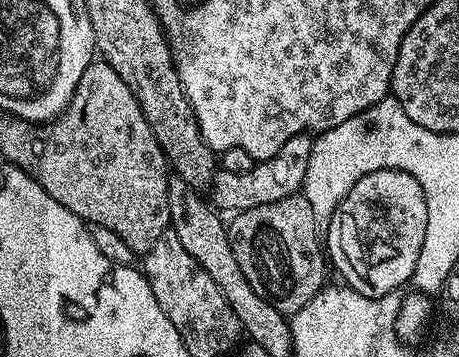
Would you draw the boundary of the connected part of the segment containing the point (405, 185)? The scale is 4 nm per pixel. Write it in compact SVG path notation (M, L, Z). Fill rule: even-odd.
M380 169L379 171L368 173L364 177L360 177L360 181L356 181L356 185L352 185L352 189L346 194L345 199L339 203L338 208L334 210L334 215L330 218L330 223L324 228L324 247L328 252L329 262L336 270L342 274L342 279L347 288L356 293L360 293L369 299L378 299L381 295L389 295L397 292L398 287L402 287L405 283L409 284L414 278L414 270L416 269L416 257L420 257L420 245L424 245L424 229L428 229L428 201L424 201L424 189L420 189L420 181L416 181L416 177L412 177L403 171L396 169Z

